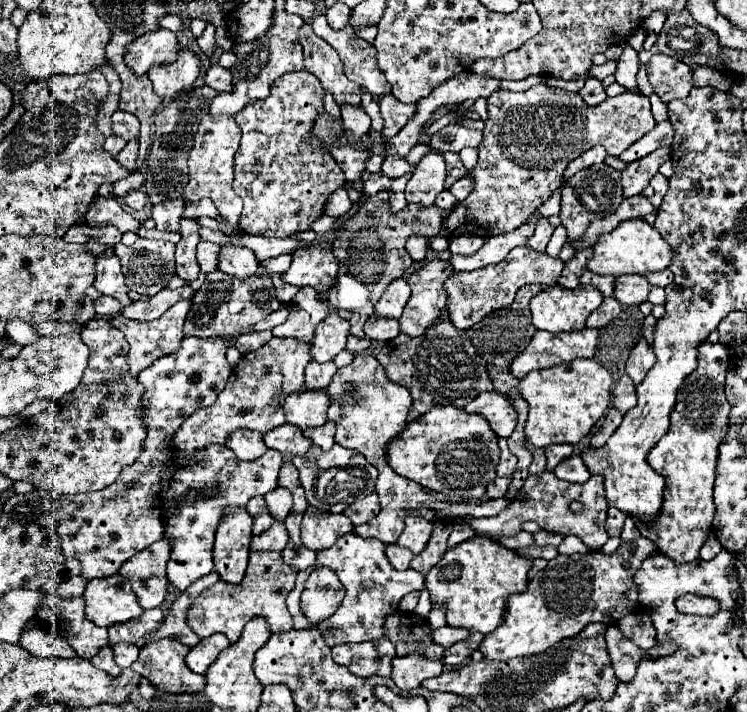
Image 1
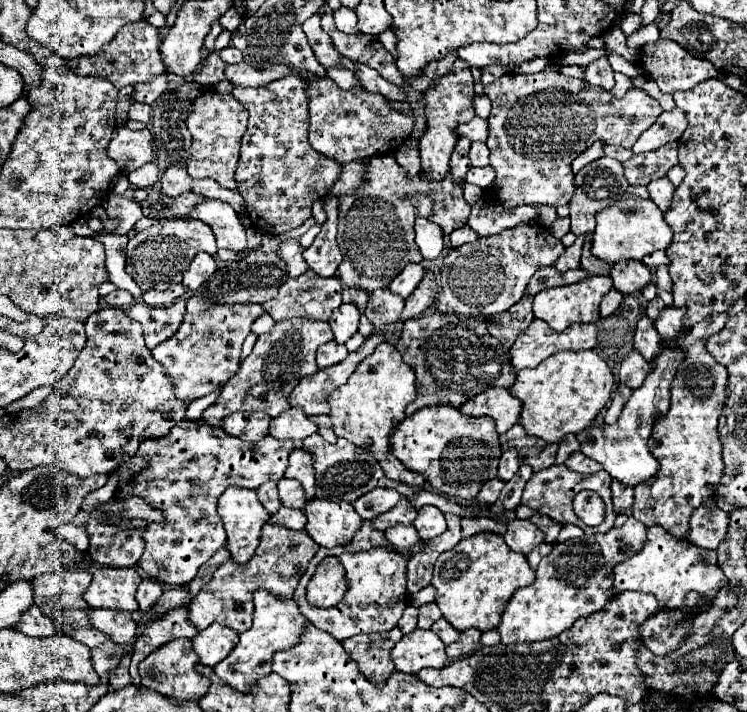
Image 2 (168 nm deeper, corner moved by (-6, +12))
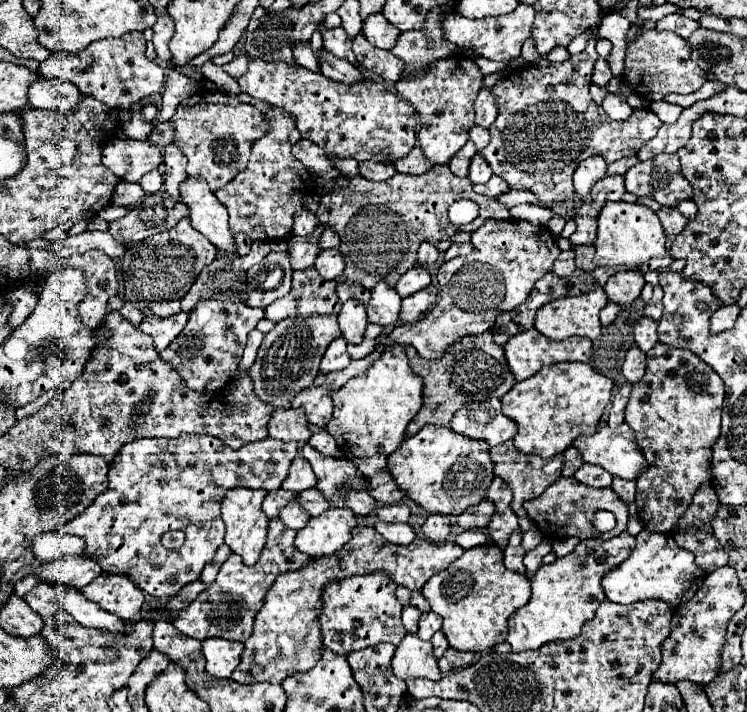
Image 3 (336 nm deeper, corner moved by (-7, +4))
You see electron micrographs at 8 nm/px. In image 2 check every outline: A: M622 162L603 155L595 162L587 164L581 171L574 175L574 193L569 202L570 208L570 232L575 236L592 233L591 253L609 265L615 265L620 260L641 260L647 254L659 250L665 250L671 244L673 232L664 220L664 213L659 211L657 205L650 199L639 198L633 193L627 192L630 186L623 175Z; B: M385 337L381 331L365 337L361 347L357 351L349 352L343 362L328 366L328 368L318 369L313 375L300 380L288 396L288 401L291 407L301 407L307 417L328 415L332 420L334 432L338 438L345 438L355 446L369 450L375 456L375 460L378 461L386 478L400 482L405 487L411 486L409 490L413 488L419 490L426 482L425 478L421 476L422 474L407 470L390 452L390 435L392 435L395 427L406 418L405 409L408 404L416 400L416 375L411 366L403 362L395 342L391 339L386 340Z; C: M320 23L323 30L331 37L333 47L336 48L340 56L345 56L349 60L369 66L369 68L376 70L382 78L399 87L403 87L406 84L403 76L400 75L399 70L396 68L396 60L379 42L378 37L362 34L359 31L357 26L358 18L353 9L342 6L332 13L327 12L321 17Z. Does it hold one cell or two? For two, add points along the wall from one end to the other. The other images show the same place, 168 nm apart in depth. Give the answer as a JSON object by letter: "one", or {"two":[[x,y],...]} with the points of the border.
{"A":{"two":[[626,192],[609,206],[603,207],[595,215],[593,233]]},"B":{"two":[[386,340],[383,340],[358,364],[345,383],[339,385],[327,397],[328,414]]},"C":{"two":[[332,12],[335,26],[338,29],[345,33],[361,34]]}}

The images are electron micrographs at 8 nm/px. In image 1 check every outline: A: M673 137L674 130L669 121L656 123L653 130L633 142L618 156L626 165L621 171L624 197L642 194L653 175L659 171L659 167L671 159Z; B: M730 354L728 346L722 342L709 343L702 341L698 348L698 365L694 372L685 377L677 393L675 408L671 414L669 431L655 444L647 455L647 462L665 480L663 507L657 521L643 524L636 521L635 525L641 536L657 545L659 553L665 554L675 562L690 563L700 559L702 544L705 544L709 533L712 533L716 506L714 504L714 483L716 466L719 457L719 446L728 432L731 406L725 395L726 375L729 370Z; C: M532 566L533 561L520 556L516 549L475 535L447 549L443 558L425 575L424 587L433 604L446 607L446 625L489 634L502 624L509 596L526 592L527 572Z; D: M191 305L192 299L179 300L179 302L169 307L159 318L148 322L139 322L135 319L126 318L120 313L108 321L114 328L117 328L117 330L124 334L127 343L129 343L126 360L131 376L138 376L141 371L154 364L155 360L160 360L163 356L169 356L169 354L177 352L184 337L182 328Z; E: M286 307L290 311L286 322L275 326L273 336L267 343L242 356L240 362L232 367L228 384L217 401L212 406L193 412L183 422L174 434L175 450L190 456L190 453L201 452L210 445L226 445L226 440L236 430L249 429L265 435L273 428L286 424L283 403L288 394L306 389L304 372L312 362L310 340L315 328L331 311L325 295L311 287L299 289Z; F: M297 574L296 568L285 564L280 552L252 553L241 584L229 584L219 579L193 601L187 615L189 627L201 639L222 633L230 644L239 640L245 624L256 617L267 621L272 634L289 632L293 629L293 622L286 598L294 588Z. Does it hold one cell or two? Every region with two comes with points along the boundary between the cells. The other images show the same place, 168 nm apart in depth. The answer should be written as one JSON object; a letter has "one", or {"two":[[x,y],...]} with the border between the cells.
{"A":{"two":[[669,147],[663,146],[654,149],[626,165]]},"B":"one","C":"one","D":"one","E":{"two":[[273,336],[292,337],[309,343]]},"F":"one"}

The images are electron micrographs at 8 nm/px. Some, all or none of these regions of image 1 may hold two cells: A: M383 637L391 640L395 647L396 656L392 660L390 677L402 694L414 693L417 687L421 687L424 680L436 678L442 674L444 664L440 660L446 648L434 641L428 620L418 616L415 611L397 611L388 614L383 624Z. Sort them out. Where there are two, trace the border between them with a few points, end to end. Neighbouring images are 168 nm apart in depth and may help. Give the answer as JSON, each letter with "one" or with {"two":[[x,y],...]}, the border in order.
{"A":{"two":[[396,656],[419,651],[429,659],[439,661]]}}

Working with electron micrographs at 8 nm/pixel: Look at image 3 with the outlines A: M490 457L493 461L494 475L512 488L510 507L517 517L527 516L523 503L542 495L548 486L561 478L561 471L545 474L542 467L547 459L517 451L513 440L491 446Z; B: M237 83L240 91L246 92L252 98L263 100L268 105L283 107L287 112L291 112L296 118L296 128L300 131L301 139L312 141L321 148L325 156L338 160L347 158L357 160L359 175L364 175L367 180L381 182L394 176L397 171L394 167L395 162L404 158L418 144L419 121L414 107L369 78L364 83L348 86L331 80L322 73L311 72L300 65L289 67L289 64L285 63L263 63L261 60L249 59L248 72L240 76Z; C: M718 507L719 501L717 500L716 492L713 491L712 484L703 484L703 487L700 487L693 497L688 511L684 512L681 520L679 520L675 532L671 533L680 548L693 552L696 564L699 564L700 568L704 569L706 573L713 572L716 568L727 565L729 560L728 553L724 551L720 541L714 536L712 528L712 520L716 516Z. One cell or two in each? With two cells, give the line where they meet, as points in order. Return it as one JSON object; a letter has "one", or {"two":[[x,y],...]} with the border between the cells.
{"A":"one","B":{"two":[[359,162],[372,160],[393,165]]},"C":"one"}

